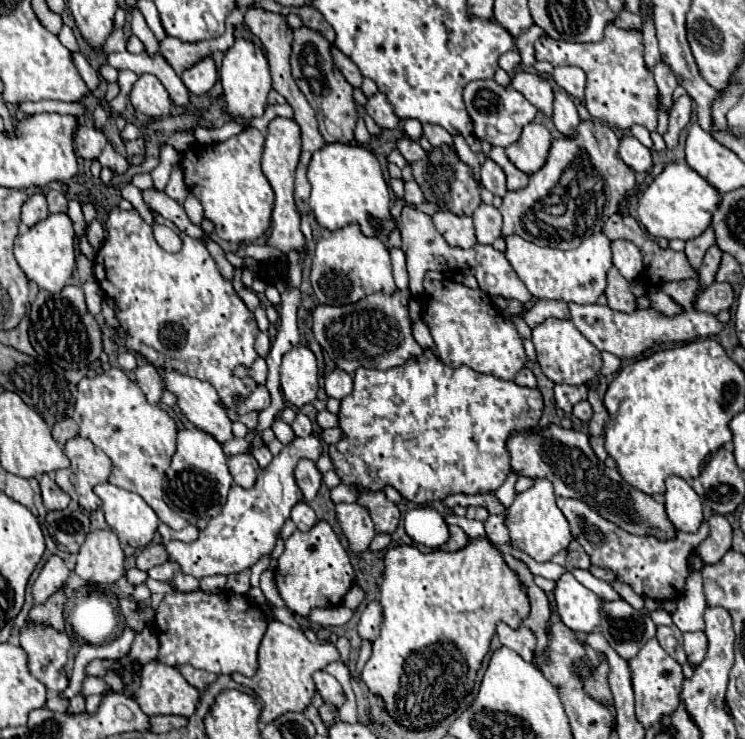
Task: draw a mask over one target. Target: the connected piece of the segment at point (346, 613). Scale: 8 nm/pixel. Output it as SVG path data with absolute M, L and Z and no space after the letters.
M336 606L336 608L326 608L326 610L316 610L306 622L312 626L322 626L322 628L336 628L344 626L352 618L352 610L346 606Z

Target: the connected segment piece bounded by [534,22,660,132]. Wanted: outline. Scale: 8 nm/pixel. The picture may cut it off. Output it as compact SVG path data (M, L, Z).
M608 22L604 38L590 44L574 44L542 36L534 44L536 60L548 60L552 66L578 66L586 72L586 108L594 120L602 120L616 128L630 128L640 124L650 132L658 122L658 88L652 72L644 64L642 34L630 28L618 28Z

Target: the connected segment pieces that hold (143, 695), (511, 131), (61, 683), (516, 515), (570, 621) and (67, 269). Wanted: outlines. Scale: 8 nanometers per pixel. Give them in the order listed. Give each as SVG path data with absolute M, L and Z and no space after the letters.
M158 660L146 664L142 670L142 684L136 690L138 706L144 714L178 714L188 718L198 706L200 692L190 686L176 668Z
M476 80L464 88L464 102L470 118L474 120L474 136L478 140L486 140L494 146L510 146L520 138L522 128L534 120L538 114L536 106L532 106L518 90L512 86L500 86L494 80Z
M26 626L20 632L20 646L28 654L28 670L34 678L48 690L66 690L68 676L64 674L64 666L70 648L66 632L56 632L50 626Z
M534 478L534 484L516 496L506 514L506 528L510 532L510 544L522 552L526 552L536 562L548 562L554 554L568 548L572 542L568 520L562 510L556 506L556 496L552 482L546 478Z
M564 572L556 582L554 598L562 622L580 634L590 634L600 628L600 612L604 598L582 586L572 572Z
M50 214L46 220L38 222L30 230L22 230L14 242L14 256L26 278L34 282L40 290L48 290L56 294L62 290L74 272L74 228L66 214Z

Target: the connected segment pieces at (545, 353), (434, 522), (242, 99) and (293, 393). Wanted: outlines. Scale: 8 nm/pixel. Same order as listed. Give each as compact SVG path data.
M546 320L542 326L532 330L532 342L536 346L536 356L542 372L554 384L588 384L602 368L600 352L570 320Z
M430 506L412 508L404 516L404 530L414 542L432 548L446 544L450 536L444 518Z
M238 36L234 40L234 44L226 50L224 60L222 60L222 68L220 68L220 82L224 86L226 112L234 120L248 122L250 118L256 118L256 116L264 114L266 98L268 98L270 88L272 88L272 80L270 80L270 70L268 70L266 56L262 54L262 50L252 40Z
M294 346L282 356L280 388L284 398L294 406L304 406L318 392L318 364L308 346Z

